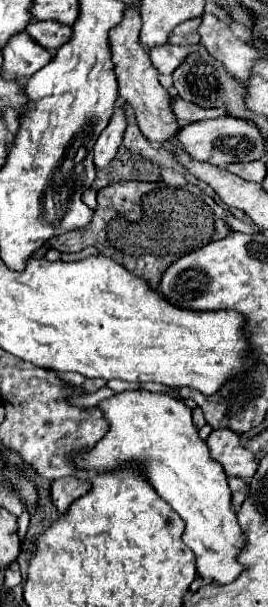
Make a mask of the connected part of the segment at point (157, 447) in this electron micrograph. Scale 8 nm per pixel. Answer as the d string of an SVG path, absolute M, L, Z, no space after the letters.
M123 391L97 405L109 423L109 431L99 445L79 451L75 463L83 471L109 473L123 467L139 467L139 473L157 495L185 521L183 541L195 553L195 565L203 579L231 583L243 567L235 561L243 547L241 527L231 509L231 491L223 467L211 459L205 441L197 435L191 409L165 393Z

